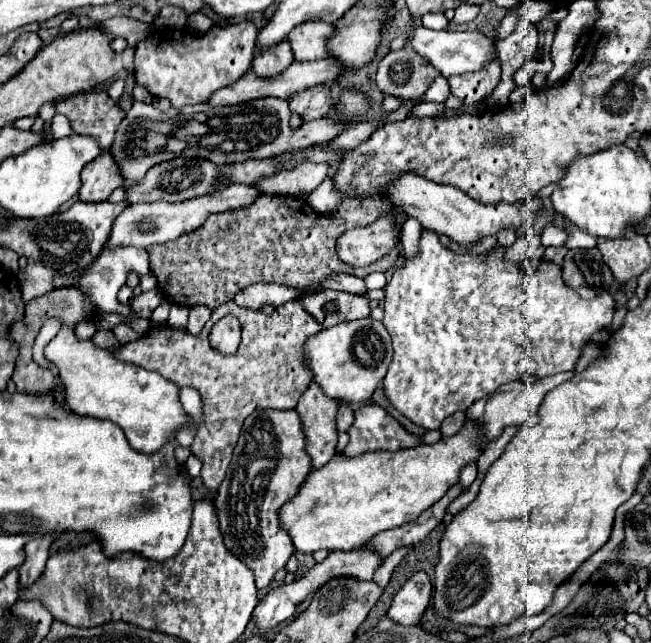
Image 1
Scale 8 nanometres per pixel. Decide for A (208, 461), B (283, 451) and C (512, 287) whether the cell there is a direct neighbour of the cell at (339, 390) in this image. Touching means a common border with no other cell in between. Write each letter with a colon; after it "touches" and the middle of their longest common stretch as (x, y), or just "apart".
A: touches (306, 356)
B: apart
C: touches (392, 349)

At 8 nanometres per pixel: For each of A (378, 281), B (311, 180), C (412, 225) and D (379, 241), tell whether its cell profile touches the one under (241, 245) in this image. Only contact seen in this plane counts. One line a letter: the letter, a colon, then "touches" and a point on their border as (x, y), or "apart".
A: touches (374, 271)
B: touches (285, 195)
C: touches (402, 245)
D: touches (363, 226)

